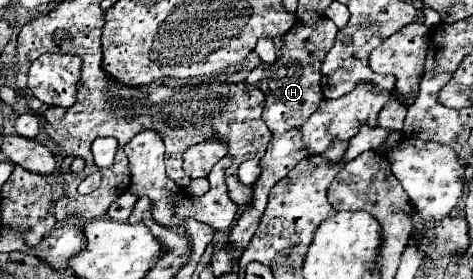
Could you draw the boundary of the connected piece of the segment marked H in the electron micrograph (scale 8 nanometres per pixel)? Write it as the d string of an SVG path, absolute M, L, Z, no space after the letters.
M321 17L313 25L303 25L295 23L287 35L283 35L283 47L279 51L279 57L275 63L267 65L263 71L263 77L259 81L259 89L267 95L265 97L265 109L263 109L263 121L273 133L271 143L267 145L267 153L261 159L261 177L253 185L253 201L251 205L245 207L243 215L235 221L229 233L229 245L235 247L235 257L241 255L241 251L247 247L251 241L251 235L257 231L257 223L265 211L267 205L267 195L269 189L281 181L303 157L307 157L307 145L301 137L301 127L303 123L311 117L311 113L317 111L319 103L323 101L323 91L321 91L321 63L329 49L335 43L337 27L331 19Z

